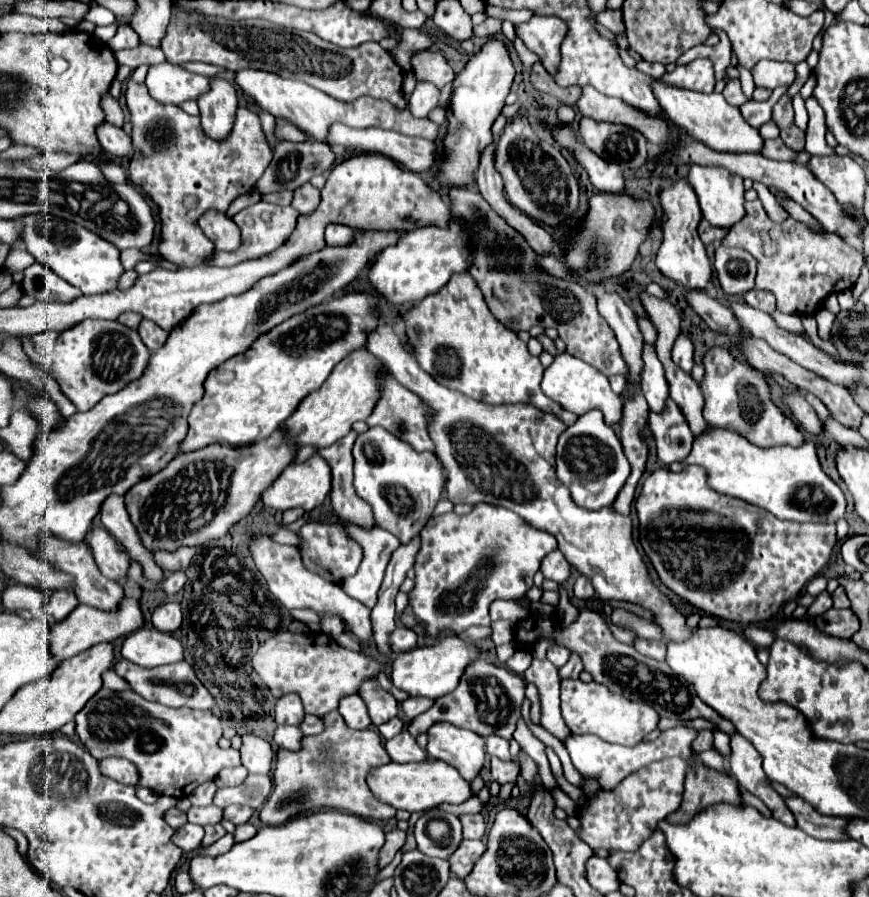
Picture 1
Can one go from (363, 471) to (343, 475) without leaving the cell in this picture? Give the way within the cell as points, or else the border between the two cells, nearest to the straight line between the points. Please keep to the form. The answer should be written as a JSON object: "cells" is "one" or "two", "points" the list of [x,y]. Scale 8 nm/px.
{"cells":"two","points":[[359,434],[352,449],[354,458],[353,486],[356,489],[356,493],[372,507],[373,518],[375,518],[377,526]]}

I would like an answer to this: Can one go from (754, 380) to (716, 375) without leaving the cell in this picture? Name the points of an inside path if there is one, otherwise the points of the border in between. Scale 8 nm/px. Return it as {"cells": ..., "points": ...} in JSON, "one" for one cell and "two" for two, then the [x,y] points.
{"cells":"one","points":[[730,377]]}

